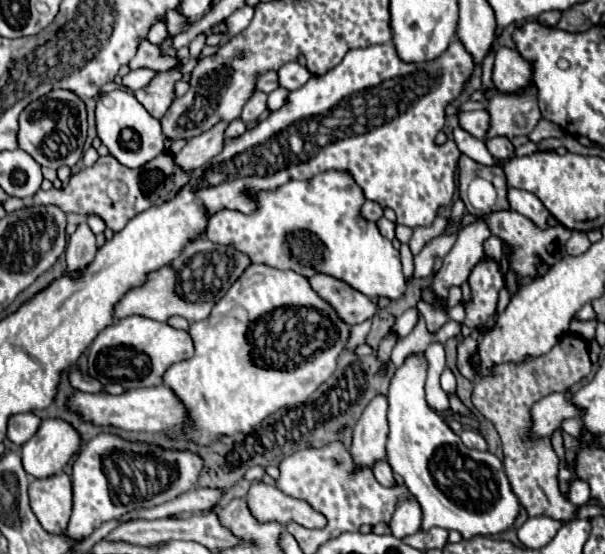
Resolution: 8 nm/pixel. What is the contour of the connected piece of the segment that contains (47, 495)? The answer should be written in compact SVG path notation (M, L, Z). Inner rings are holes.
M65 472L29 484L31 510L47 532L63 532L71 516L71 480Z

